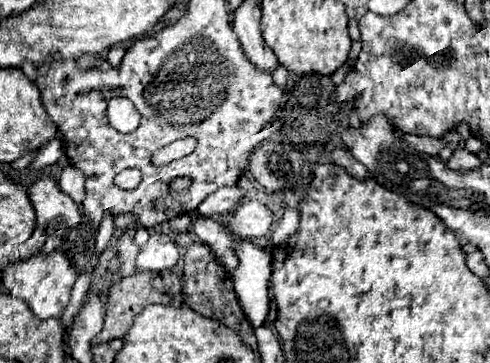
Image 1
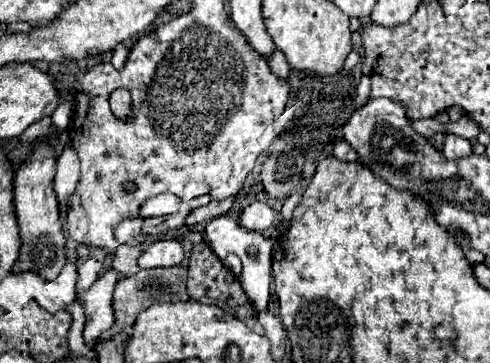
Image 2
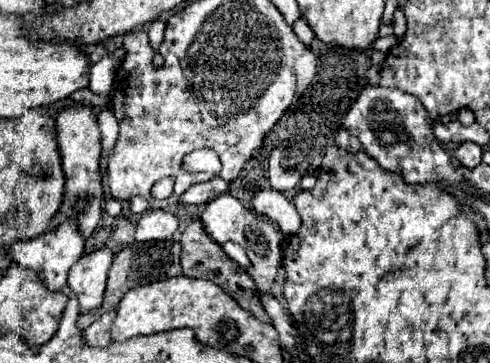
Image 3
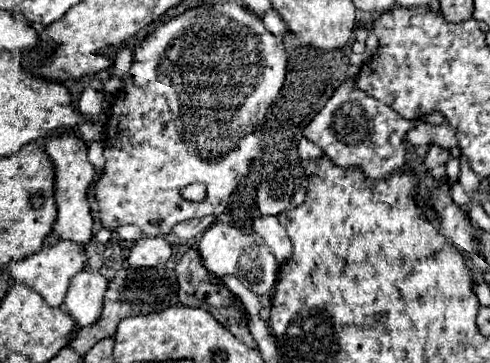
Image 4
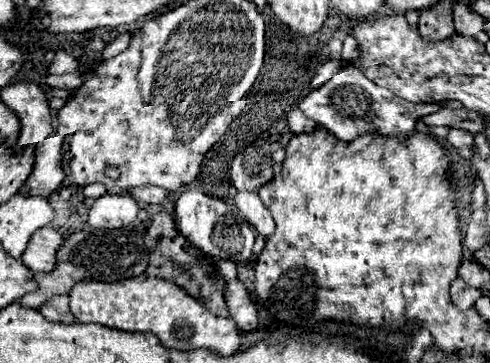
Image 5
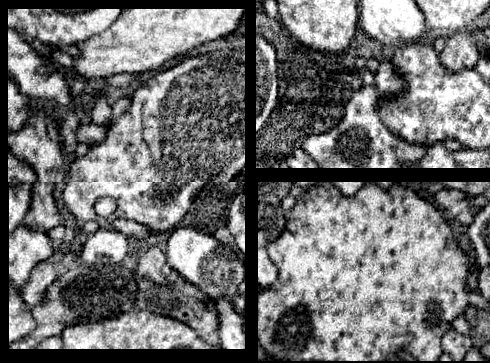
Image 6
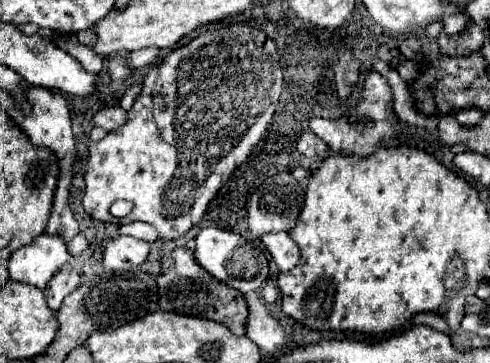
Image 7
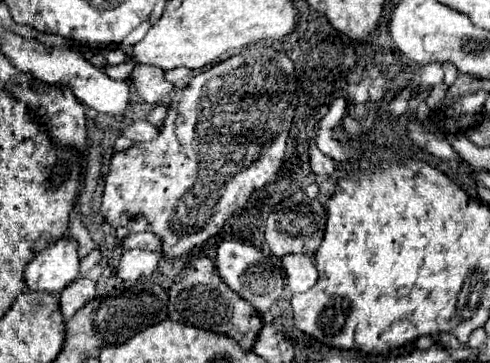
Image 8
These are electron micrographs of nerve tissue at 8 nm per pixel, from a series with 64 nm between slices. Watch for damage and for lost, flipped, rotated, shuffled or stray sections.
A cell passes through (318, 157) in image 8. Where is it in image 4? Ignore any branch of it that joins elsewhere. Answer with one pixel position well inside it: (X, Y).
(306, 151)

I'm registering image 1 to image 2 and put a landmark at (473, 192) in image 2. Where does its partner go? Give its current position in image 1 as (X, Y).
(484, 198)

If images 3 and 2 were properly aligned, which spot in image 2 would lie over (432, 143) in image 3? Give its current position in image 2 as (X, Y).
(424, 140)

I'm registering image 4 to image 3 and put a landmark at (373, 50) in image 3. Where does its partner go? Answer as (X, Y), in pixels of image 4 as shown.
(345, 60)

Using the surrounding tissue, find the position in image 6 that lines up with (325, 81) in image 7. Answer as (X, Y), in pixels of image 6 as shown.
(318, 96)

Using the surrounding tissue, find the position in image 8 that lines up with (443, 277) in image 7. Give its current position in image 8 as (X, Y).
(455, 306)

